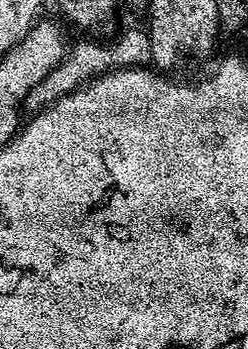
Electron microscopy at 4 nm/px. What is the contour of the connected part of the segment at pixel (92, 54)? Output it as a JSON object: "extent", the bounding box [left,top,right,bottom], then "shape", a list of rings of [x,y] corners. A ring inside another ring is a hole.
{"extent":[23,27,153,112],"shape":[[[130,27],[123,31],[120,39],[116,40],[113,45],[96,43],[88,41],[84,47],[71,50],[70,56],[67,56],[50,75],[36,85],[30,94],[30,97],[24,100],[23,108],[29,112],[41,112],[52,102],[63,97],[64,94],[78,89],[88,80],[93,80],[97,76],[109,72],[114,68],[133,68],[144,67],[153,62],[151,55],[151,39],[145,28]]]}

